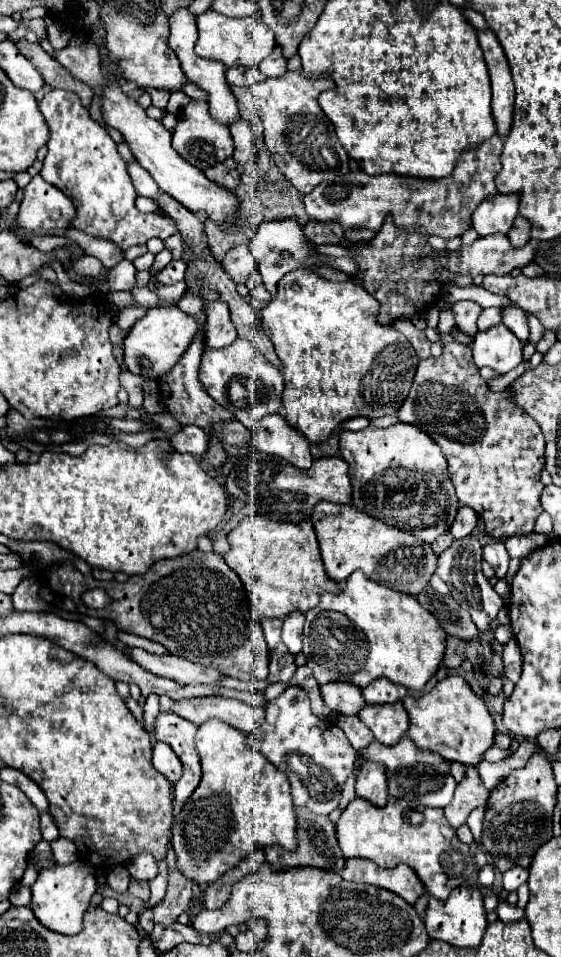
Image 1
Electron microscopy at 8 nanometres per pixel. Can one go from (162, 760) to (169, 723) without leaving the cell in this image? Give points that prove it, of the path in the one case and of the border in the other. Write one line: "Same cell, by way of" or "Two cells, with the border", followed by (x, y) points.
Two cells, with the border (157, 741), (165, 742), (170, 746), (182, 763), (181, 778), (173, 785)

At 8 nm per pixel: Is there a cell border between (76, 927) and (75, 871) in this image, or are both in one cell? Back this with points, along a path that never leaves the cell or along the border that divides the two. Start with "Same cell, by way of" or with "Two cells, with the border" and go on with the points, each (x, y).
Same cell, by way of (72, 910)

